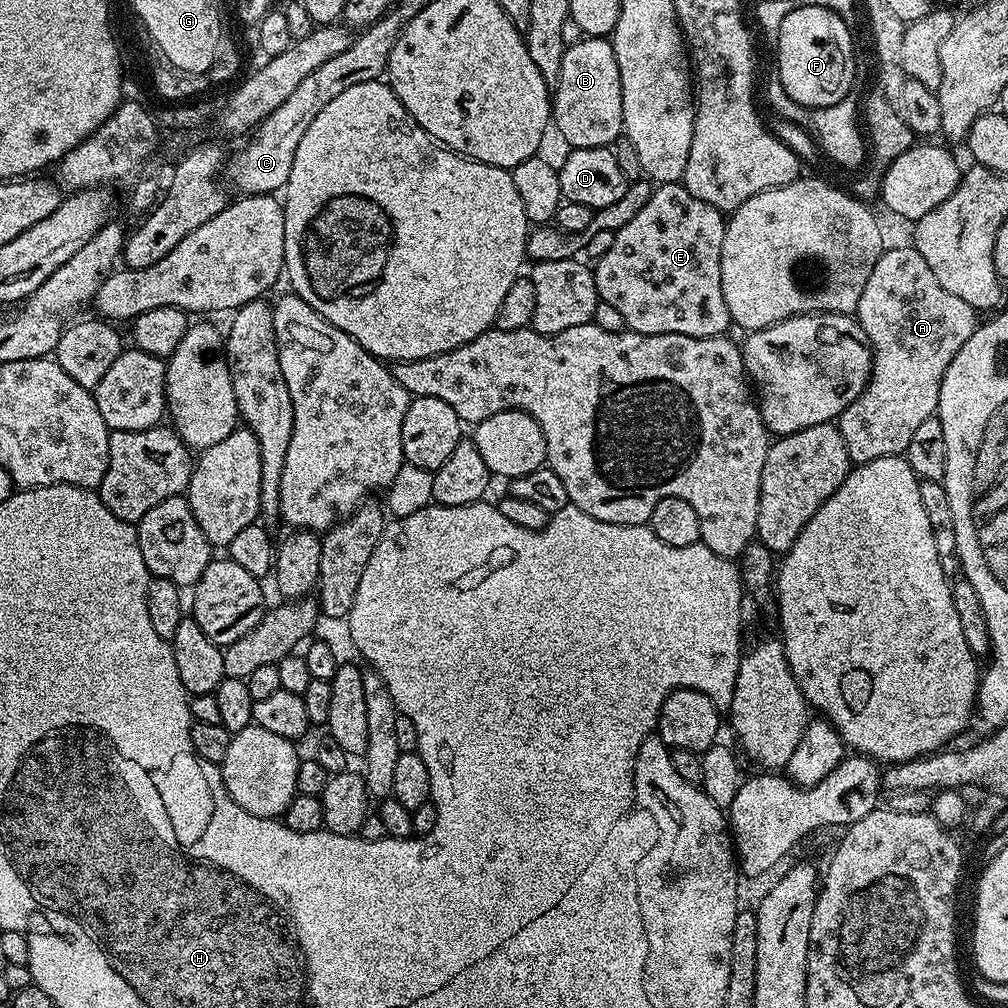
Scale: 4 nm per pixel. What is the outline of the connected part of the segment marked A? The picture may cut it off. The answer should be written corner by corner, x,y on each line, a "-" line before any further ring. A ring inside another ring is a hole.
888,246
878,258
878,262
874,262
870,278
866,278
866,290
862,290
862,298
854,316
860,329
868,335
868,343
873,351
872,373
867,386
838,417
838,427
846,442
848,457
853,465
857,465
870,462
874,458
907,453
910,438
916,428
921,422
926,422
926,418
937,415
942,378
958,350
962,350
962,346
966,346
966,342
976,332
978,312
970,306
970,302
962,302
962,298
950,294
950,290
945,290
939,284
938,278
934,278
934,270
926,266
926,258
918,254
915,246

